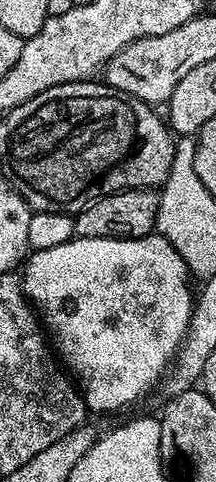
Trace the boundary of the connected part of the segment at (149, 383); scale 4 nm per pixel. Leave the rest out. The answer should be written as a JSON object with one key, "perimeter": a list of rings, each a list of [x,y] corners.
{"perimeter":[[[74,237],[70,242],[57,244],[57,248],[48,250],[36,250],[22,263],[21,281],[23,293],[37,307],[50,337],[55,337],[54,345],[57,347],[57,354],[65,363],[66,369],[77,379],[81,387],[84,402],[87,404],[88,411],[95,410],[123,410],[126,406],[134,404],[138,398],[143,398],[159,382],[159,377],[167,370],[167,365],[172,365],[173,359],[180,352],[187,330],[190,328],[191,313],[193,309],[193,292],[191,296],[191,286],[187,283],[189,274],[186,269],[162,270],[159,267],[159,254],[155,250],[139,250],[140,243],[135,240],[120,240],[118,238],[81,238]]]}

